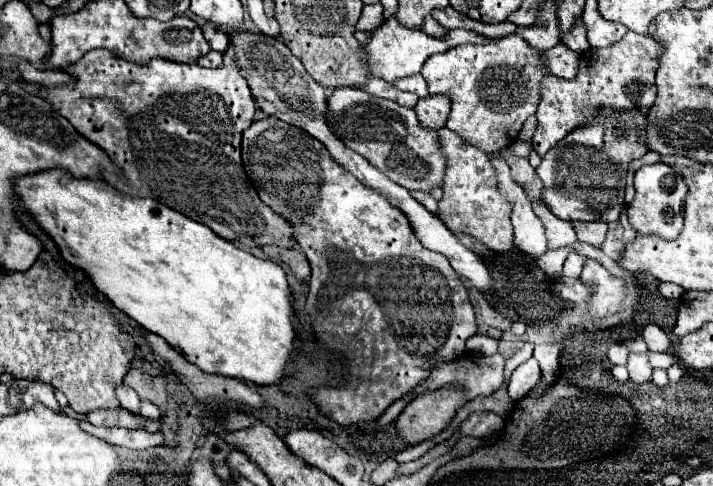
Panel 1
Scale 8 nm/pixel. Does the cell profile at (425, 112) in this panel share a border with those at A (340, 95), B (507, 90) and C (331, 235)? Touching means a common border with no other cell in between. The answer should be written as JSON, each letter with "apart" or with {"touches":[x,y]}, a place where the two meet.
{"A":{"touches":[420,121]},"B":{"touches":[450,103]},"C":"apart"}

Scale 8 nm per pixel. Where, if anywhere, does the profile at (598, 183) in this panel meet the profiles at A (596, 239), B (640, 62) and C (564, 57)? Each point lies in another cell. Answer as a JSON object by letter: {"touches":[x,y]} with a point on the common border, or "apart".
{"A":{"touches":[590,221]},"B":{"touches":[592,120]},"C":"apart"}

